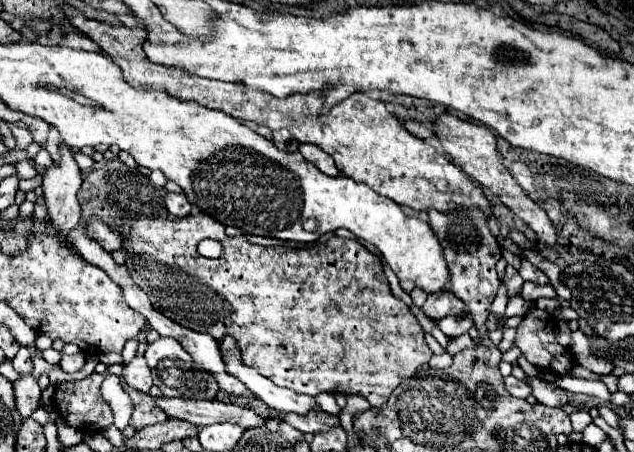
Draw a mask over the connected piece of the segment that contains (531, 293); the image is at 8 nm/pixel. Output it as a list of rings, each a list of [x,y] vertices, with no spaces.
[[[524,282],[522,286],[522,292],[520,296],[524,300],[538,300],[538,298],[556,298],[556,290],[550,286],[550,284],[544,284],[544,286],[538,286],[534,282]]]

